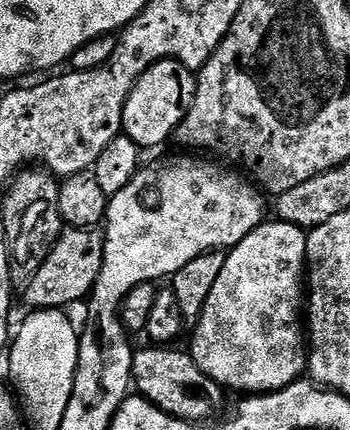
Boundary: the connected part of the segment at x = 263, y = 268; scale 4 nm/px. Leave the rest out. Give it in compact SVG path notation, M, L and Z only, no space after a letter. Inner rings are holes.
M270 225L268 227L264 227L259 233L255 233L255 237L251 237L251 241L243 241L243 245L239 245L239 249L235 249L234 251L231 251L228 253L227 258L223 262L223 273L219 277L219 285L215 285L215 293L211 293L211 301L207 305L207 313L203 317L203 325L199 329L199 333L197 334L197 339L193 343L192 348L191 348L191 358L193 360L193 364L198 367L200 371L203 372L205 375L206 379L212 381L214 384L220 385L220 383L230 383L231 386L230 388L233 389L272 389L296 376L298 374L297 371L300 369L301 366L304 365L306 366L307 363L307 351L305 348L305 351L303 348L301 348L301 326L304 325L306 326L307 323L307 303L306 300L303 298L303 291L301 295L301 283L303 287L303 276L306 274L307 271L307 264L305 261L305 241L306 241L306 236L302 234L302 232L298 231L297 228L295 227L287 227L284 225Z

